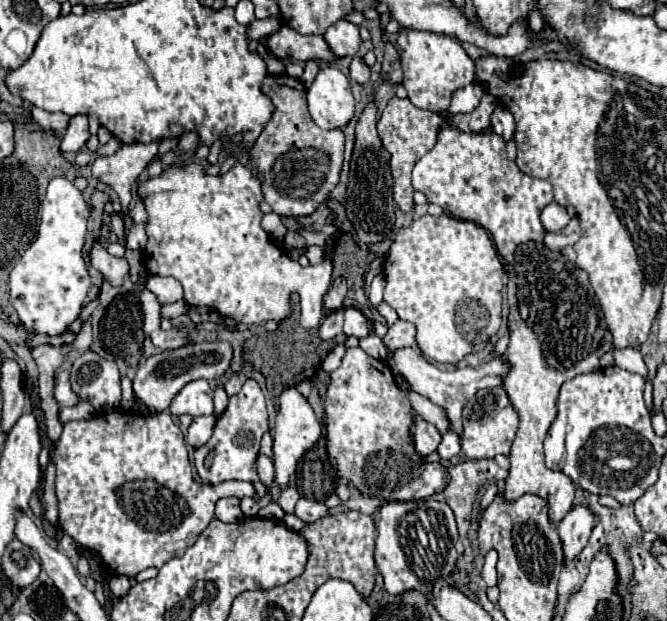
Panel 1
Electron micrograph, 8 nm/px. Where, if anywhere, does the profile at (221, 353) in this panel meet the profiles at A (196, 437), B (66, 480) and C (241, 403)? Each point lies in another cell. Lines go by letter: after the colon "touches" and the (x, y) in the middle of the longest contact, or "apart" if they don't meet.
A: apart
B: touches (156, 413)
C: apart

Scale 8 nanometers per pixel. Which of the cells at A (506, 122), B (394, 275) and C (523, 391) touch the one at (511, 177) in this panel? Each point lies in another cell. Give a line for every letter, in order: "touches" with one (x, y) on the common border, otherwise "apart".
A: touches (500, 136)
B: touches (484, 229)
C: touches (522, 244)

